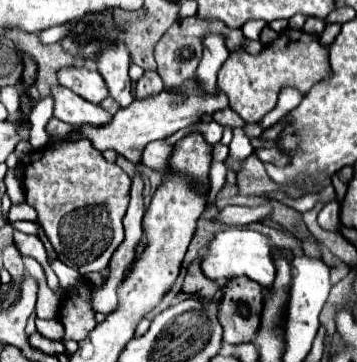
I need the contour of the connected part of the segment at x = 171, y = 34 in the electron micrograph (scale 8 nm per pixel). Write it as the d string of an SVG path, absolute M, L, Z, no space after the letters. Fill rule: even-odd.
M187 17L187 19L177 19L167 33L161 37L161 41L155 45L155 61L157 61L157 73L161 75L165 89L175 89L181 87L185 81L193 79L195 69L199 65L201 59L201 39L205 37L205 33L209 33L209 29L221 29L227 35L227 45L231 51L237 51L241 41L245 39L241 29L233 29L227 31L223 25L209 25L207 21L197 21L197 17Z

